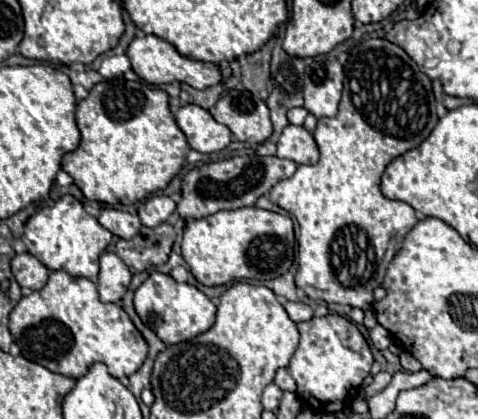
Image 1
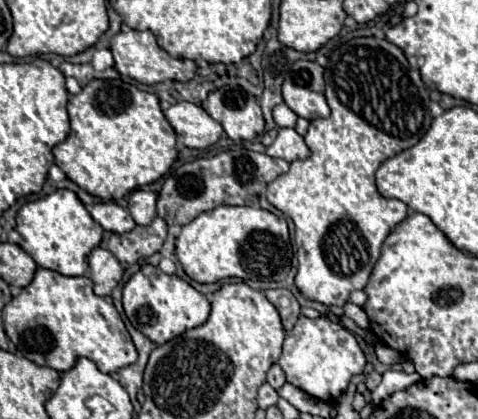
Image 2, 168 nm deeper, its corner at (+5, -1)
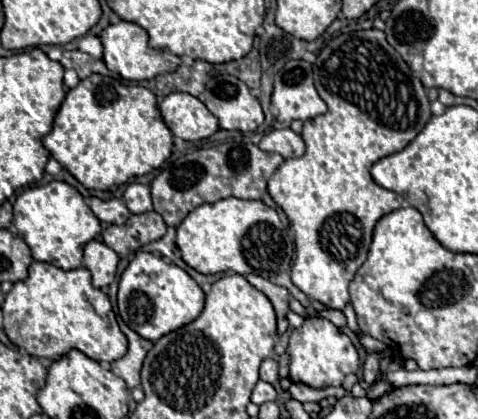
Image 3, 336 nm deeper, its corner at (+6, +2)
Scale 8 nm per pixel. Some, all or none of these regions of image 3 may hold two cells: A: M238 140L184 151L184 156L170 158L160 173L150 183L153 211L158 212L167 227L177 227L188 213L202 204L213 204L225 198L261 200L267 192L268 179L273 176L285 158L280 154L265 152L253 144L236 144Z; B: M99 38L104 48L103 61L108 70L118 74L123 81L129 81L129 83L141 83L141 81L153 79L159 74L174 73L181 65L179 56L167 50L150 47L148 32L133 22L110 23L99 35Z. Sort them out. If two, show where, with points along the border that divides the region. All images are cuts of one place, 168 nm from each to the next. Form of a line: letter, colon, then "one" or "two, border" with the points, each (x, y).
A: one
B: one

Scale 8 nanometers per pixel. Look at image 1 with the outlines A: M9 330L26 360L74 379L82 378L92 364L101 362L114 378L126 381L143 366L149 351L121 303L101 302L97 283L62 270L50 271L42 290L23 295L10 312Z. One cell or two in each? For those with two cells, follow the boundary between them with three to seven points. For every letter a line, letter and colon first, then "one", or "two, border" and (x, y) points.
A: one

